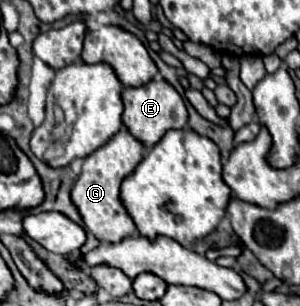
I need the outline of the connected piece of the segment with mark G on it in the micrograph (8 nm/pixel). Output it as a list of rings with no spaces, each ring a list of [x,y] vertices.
[[[120,129],[106,145],[96,149],[92,155],[88,155],[82,163],[82,171],[78,175],[78,181],[74,183],[70,195],[72,203],[80,211],[80,217],[84,225],[92,231],[92,235],[98,241],[108,241],[108,243],[118,243],[120,239],[126,239],[128,235],[136,233],[134,221],[126,213],[122,201],[120,201],[120,183],[124,177],[128,177],[136,165],[142,161],[144,145],[136,141],[128,129]]]

